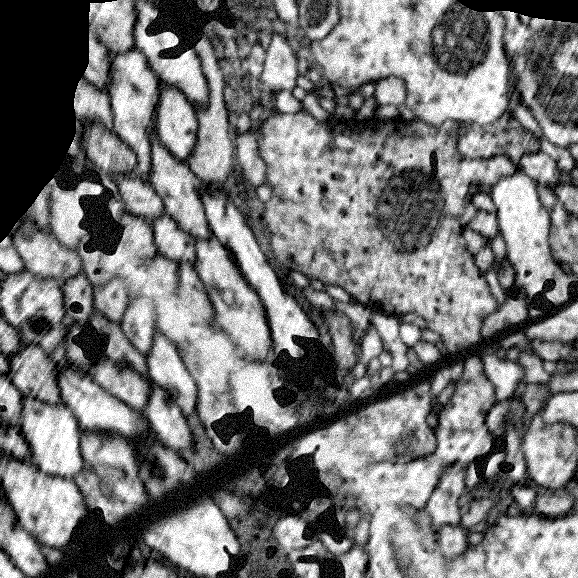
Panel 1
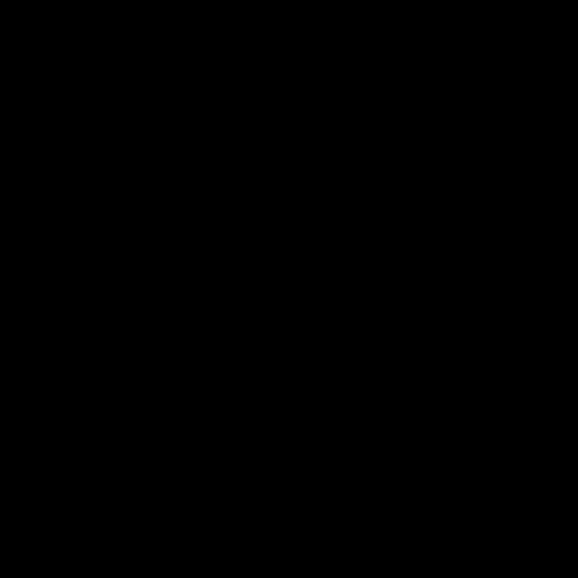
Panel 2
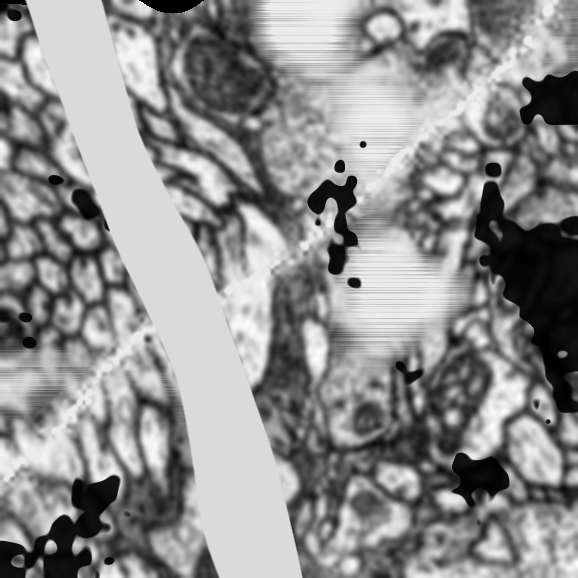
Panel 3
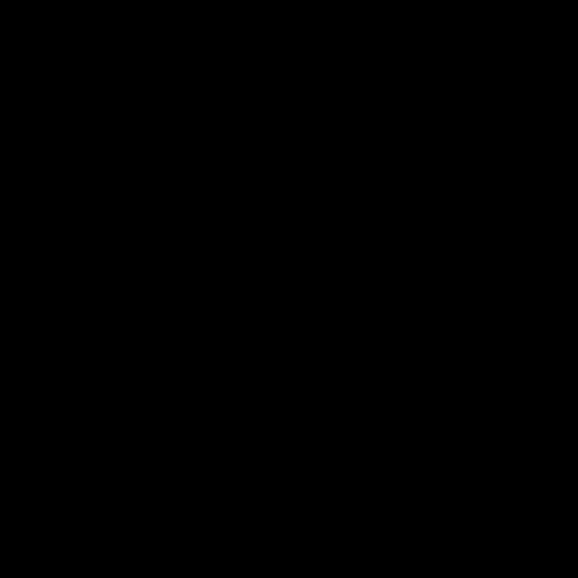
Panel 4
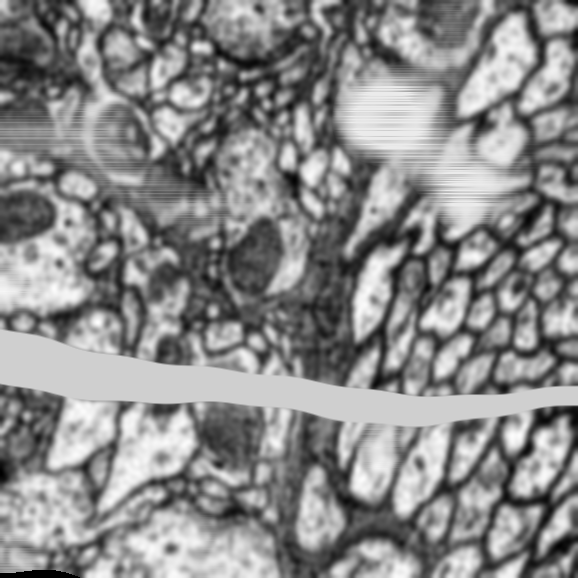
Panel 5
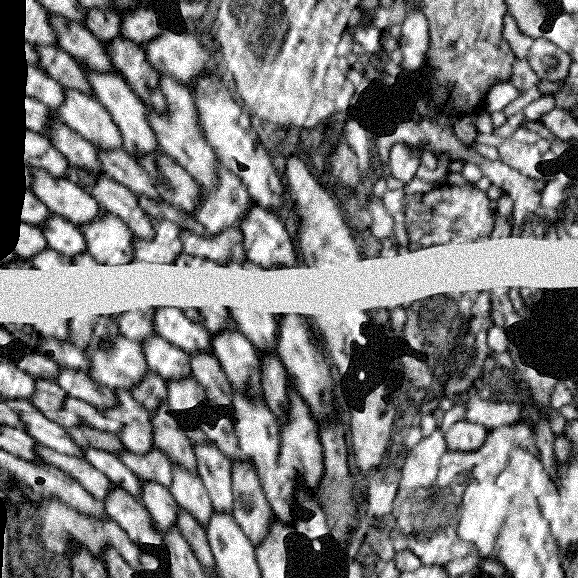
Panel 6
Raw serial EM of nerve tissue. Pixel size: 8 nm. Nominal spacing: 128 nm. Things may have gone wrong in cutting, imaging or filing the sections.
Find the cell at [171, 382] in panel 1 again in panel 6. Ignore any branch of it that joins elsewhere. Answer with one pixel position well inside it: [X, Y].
[214, 472]

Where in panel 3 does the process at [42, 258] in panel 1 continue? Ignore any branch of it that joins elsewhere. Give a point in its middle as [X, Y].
[16, 275]

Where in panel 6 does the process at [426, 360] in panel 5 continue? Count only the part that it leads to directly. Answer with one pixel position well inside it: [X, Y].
[251, 512]

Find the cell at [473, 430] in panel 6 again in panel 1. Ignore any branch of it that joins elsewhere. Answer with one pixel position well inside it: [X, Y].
[453, 541]

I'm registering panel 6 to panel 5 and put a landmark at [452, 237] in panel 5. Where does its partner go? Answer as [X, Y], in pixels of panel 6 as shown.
[248, 321]

